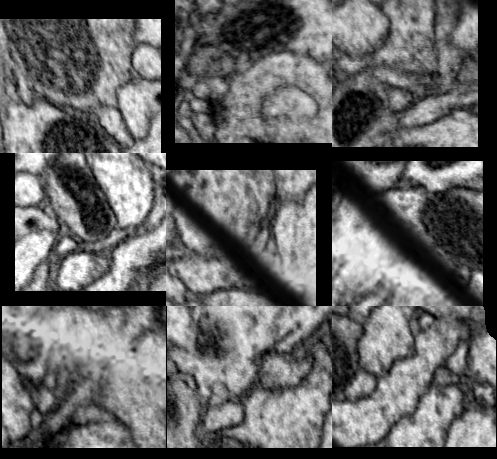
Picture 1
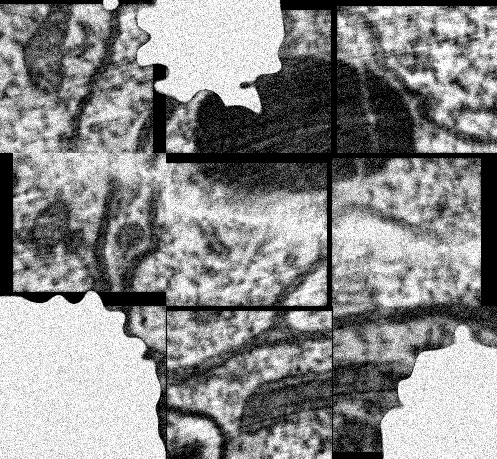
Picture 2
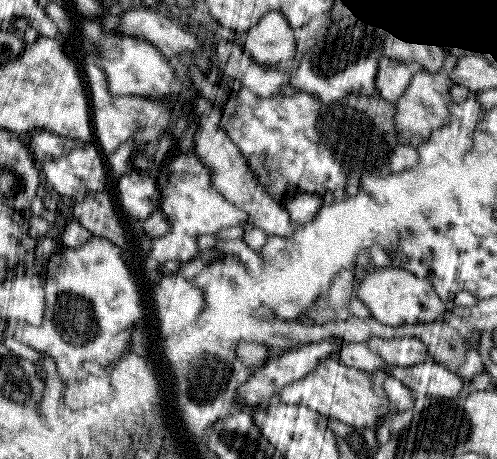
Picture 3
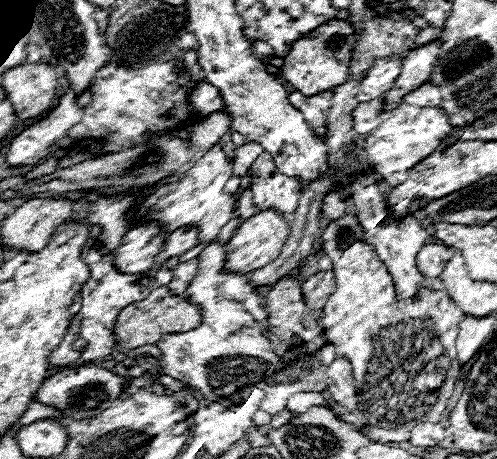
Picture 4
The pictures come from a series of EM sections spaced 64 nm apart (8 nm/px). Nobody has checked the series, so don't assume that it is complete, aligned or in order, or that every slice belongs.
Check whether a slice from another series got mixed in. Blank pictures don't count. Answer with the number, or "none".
2

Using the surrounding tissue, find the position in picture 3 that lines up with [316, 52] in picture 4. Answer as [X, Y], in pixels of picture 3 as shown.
[403, 290]

